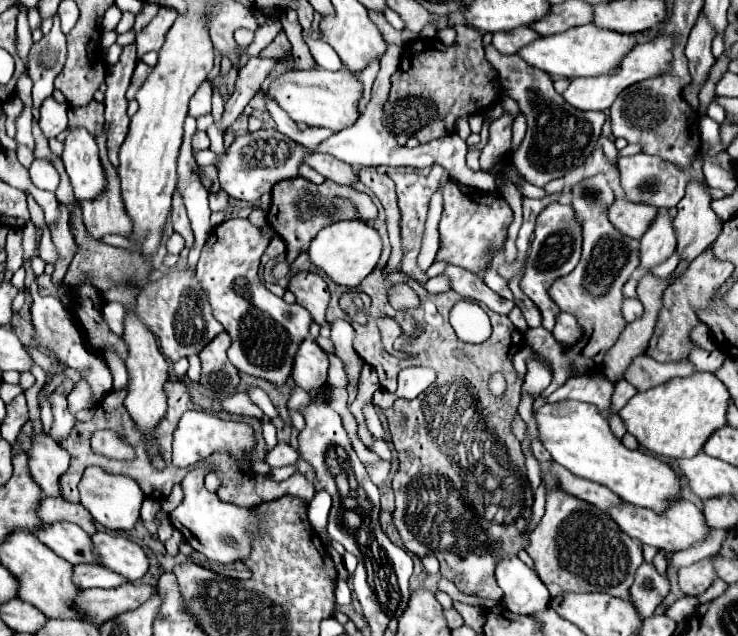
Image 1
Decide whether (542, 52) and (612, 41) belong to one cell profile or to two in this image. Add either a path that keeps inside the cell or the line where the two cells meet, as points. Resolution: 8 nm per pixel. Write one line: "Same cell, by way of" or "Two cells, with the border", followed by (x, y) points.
Same cell, by way of (556, 48)

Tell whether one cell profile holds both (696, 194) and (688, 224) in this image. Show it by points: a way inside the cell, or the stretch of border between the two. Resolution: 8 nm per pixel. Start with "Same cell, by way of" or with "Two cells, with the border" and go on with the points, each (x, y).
Same cell, by way of (691, 207)

